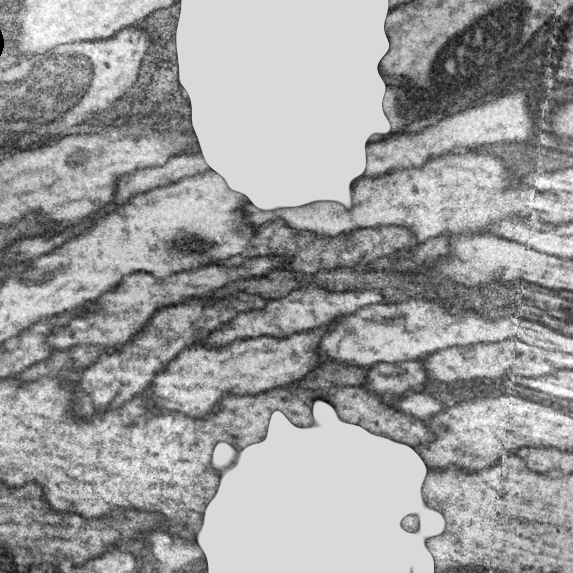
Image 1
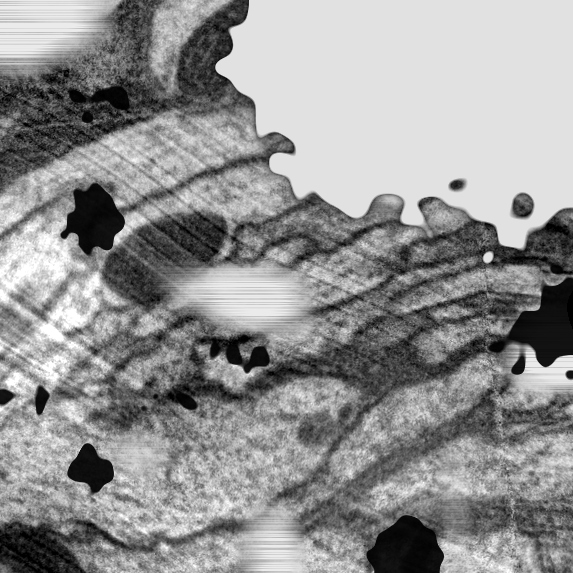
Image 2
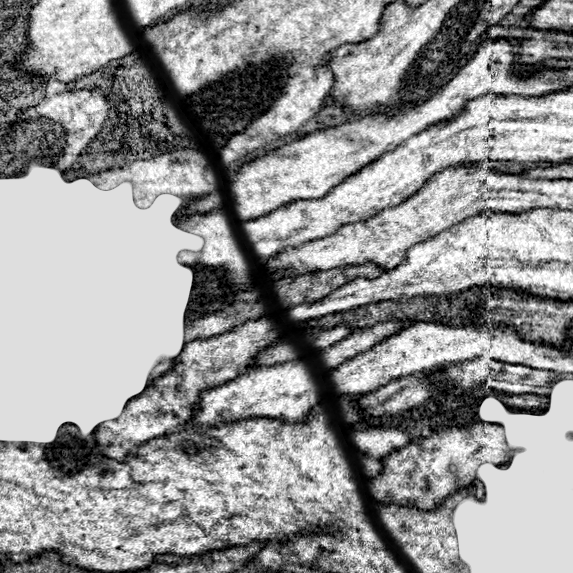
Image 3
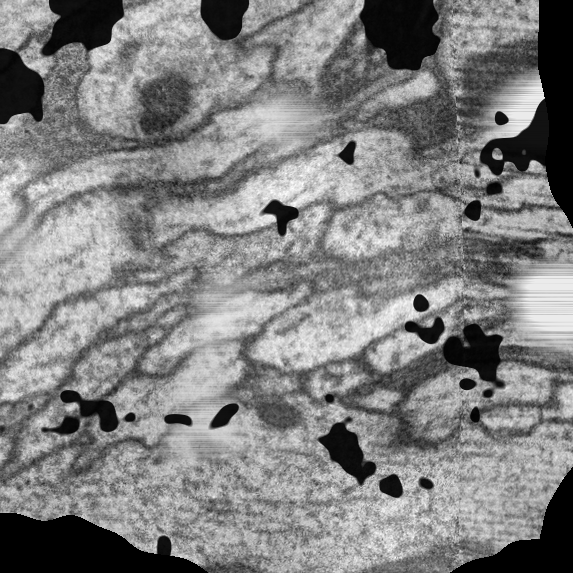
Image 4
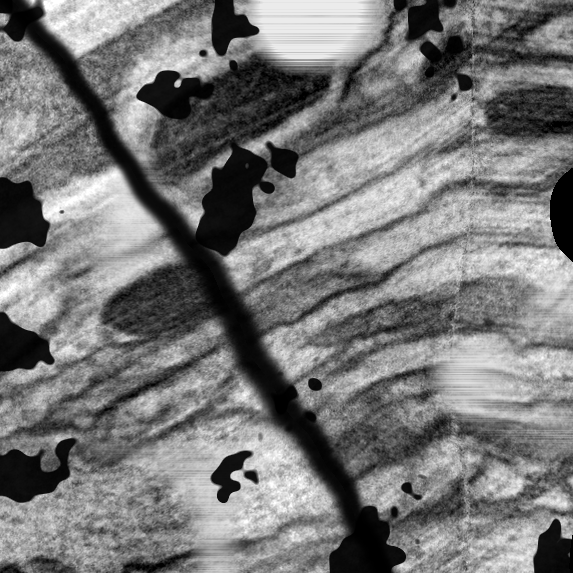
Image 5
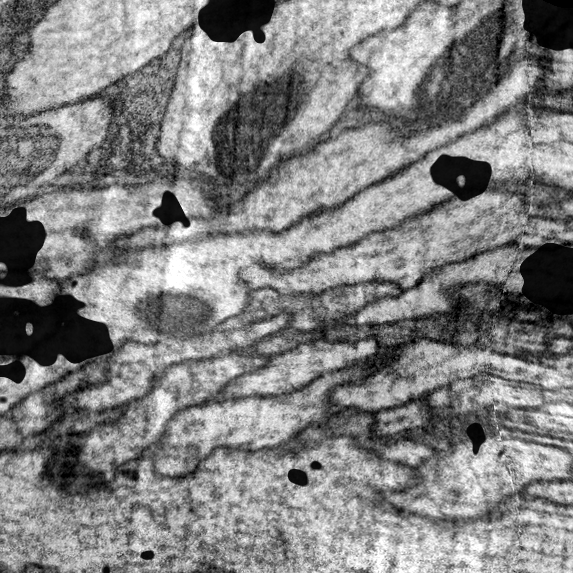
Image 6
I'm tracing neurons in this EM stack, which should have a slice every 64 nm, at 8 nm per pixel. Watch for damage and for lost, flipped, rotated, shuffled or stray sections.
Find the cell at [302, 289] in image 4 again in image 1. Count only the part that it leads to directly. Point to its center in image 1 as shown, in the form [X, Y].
[302, 311]

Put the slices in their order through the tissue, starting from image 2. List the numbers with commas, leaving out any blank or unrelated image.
2, 5, 3, 6, 1, 4

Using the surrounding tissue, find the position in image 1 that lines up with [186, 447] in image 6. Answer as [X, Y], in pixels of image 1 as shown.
[196, 384]

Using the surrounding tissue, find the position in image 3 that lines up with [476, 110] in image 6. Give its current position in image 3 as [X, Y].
[439, 105]

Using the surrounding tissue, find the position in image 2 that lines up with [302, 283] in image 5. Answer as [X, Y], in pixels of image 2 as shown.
[330, 215]

